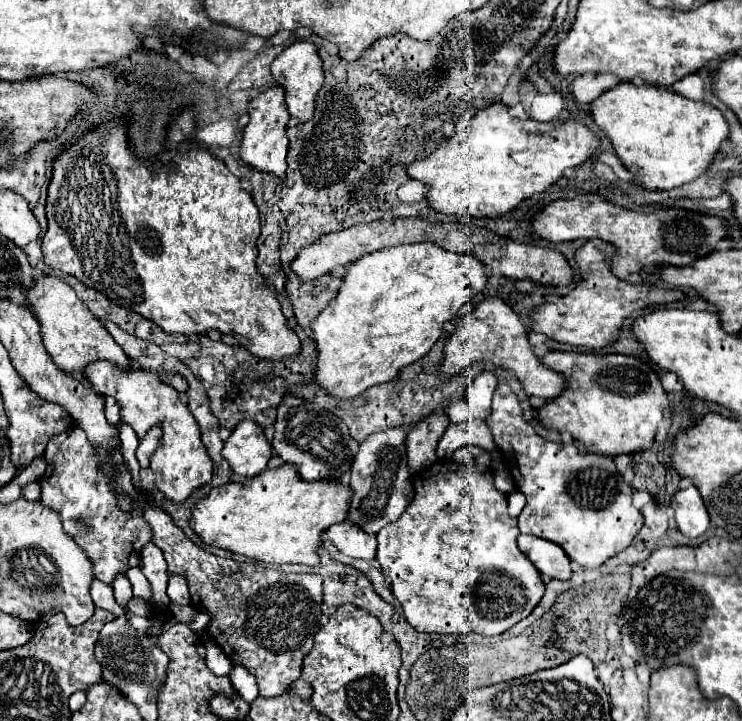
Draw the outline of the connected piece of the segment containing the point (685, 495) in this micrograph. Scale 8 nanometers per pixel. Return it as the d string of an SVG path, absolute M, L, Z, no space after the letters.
M689 486L685 490L679 490L673 500L671 500L671 506L675 510L675 522L677 522L677 528L689 536L689 538L697 538L701 536L711 520L709 520L709 512L703 504L703 498L699 494L699 490L695 486Z

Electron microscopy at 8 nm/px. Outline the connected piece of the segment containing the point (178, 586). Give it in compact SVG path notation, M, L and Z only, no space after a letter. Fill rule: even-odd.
M171 574L169 576L169 586L167 586L167 596L171 598L171 602L175 604L189 604L189 586L187 586L187 578L179 576L179 574Z

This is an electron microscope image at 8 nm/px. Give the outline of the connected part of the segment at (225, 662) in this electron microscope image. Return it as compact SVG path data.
M212 640L203 642L206 647L206 664L216 676L228 676L233 669L230 658L221 650L221 647Z

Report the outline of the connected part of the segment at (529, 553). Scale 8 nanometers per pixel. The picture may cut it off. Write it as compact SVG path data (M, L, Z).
M521 534L517 538L519 550L533 562L533 566L551 578L557 580L569 580L571 578L571 566L569 566L569 558L563 552L561 546L555 546L553 542L535 538L535 536L527 536Z

